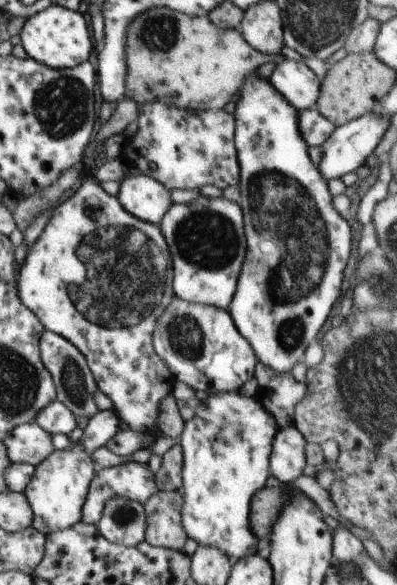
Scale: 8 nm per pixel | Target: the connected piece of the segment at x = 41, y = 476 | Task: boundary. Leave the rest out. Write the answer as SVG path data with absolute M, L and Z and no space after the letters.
M78 442L74 447L54 450L38 467L35 467L34 475L28 487L24 489L24 494L33 512L31 526L42 535L70 529L72 525L81 521L82 506L98 470L90 456L91 454L84 451L82 443Z

